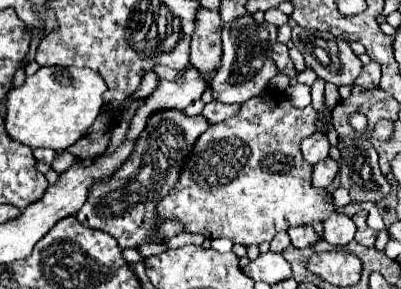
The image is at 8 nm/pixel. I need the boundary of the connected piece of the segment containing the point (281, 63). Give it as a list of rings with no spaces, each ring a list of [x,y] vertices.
[[[275,43],[275,47],[273,47],[273,59],[275,59],[275,67],[279,69],[279,73],[289,73],[289,63],[293,63],[293,61],[289,57],[287,45]]]

